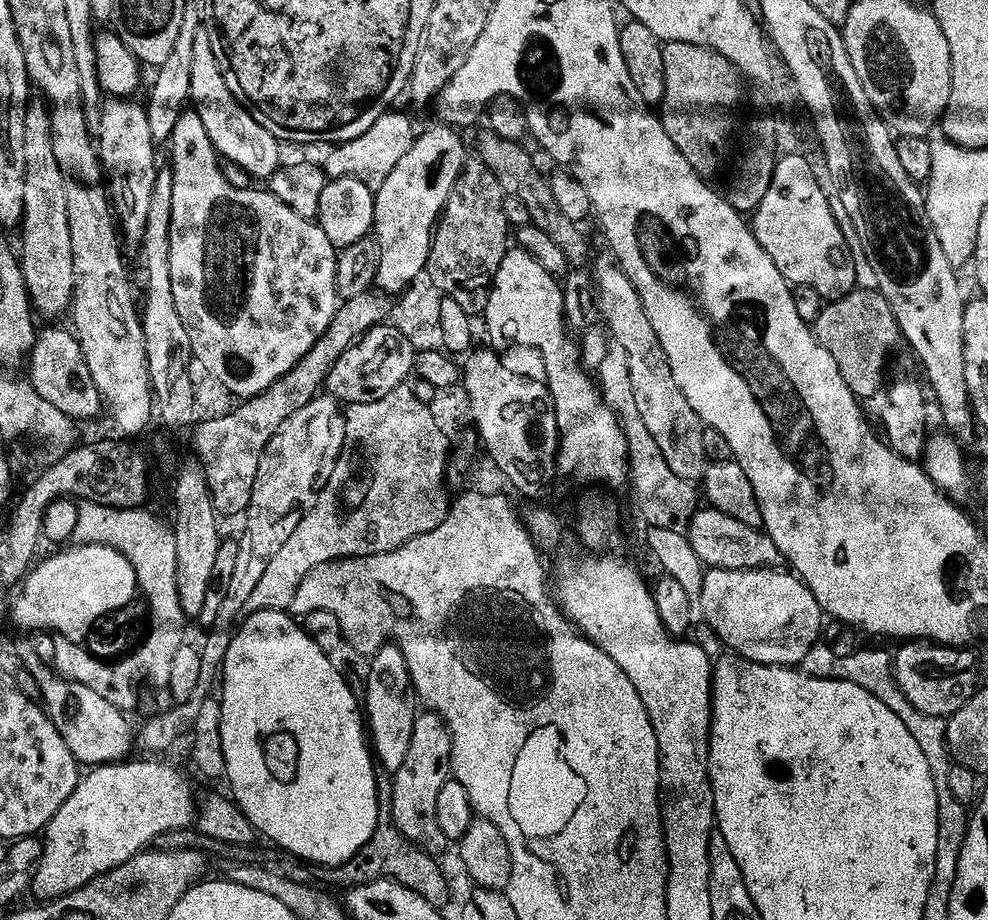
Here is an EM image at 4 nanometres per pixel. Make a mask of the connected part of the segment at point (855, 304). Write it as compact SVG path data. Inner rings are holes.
M857 288L846 298L831 301L812 326L817 342L826 349L857 399L868 399L883 393L886 386L886 366L890 354L903 341L890 304L878 290Z

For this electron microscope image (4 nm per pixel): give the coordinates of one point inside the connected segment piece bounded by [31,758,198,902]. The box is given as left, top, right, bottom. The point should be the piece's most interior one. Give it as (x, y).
(119, 810)

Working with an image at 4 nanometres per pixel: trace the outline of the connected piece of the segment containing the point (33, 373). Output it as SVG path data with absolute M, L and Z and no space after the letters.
M48 328L44 332L43 329L39 333L35 347L32 348L27 372L27 379L34 390L74 421L92 420L99 414L100 408L102 409L100 391L94 384L90 366L86 366L80 341L71 331L63 332L60 328Z

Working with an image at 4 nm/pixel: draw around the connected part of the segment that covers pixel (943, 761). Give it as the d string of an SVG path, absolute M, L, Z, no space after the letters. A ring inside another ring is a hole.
M821 642L814 645L810 654L806 654L802 671L808 676L813 676L819 680L845 680L854 682L854 686L862 686L862 690L870 690L878 702L883 702L885 706L890 706L902 722L906 722L906 730L914 734L918 746L922 746L922 754L926 754L926 762L930 762L930 770L934 774L934 786L938 790L938 822L944 820L944 824L968 824L970 812L965 805L955 800L954 794L950 792L950 783L948 783L948 772L952 768L954 761L948 754L948 721L942 716L931 716L922 714L902 694L902 690L896 681L896 670L894 667L894 656L890 651L883 652L880 648L868 648L858 650L848 658L838 658L829 648L827 643Z

